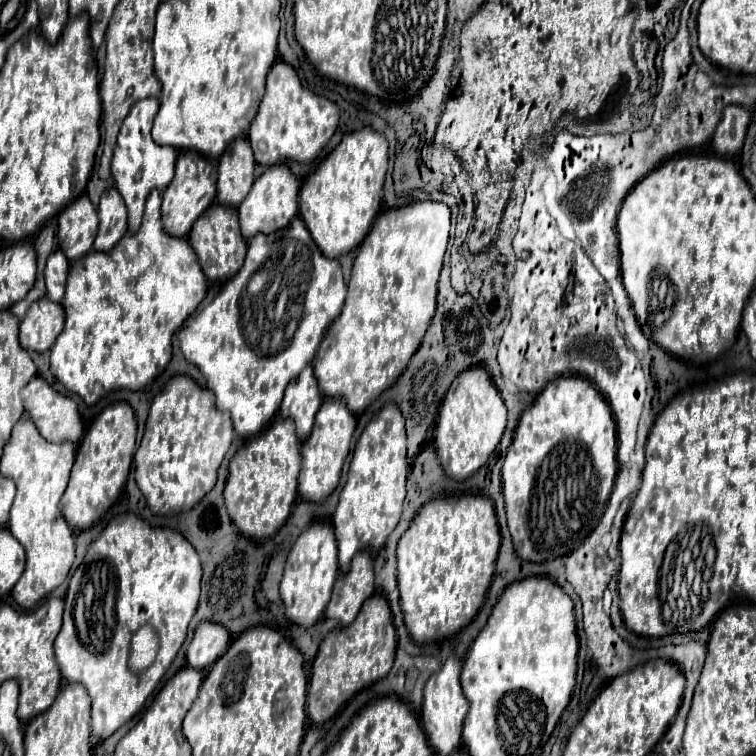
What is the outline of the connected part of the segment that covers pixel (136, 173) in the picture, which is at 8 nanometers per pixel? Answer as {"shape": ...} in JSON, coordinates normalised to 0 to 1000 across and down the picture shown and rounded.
{"shape":[[[192,130],[189,135],[179,135],[179,143],[173,143],[173,151],[168,151],[168,156],[163,159],[163,167],[157,172],[157,183],[152,190],[152,206],[147,212],[147,230],[149,230],[152,246],[171,278],[171,310],[179,310],[179,304],[184,304],[184,294],[189,291],[192,265],[197,254],[218,251],[231,230],[234,198],[226,193],[210,193],[200,183],[200,167],[202,167],[202,156],[208,146],[210,146],[208,130]]]}

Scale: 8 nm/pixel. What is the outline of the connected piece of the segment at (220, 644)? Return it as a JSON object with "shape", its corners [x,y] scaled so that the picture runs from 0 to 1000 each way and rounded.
{"shape":[[[266,823],[247,857],[247,878],[258,886],[274,886],[287,870],[292,870],[306,849],[306,839],[295,828],[282,823]]]}

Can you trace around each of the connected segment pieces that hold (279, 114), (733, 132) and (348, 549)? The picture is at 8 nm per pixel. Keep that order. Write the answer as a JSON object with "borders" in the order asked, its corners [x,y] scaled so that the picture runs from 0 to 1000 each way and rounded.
{"borders":[[[[374,79],[364,82],[356,101],[351,127],[343,138],[343,148],[332,161],[329,190],[335,196],[340,217],[358,220],[369,212],[390,212],[390,214],[411,214],[425,198],[433,193],[438,180],[443,177],[448,161],[448,143],[433,130],[403,119],[390,98],[390,93]]],[[[962,140],[956,148],[956,159],[948,167],[946,180],[940,185],[943,198],[959,209],[972,206],[983,193],[988,167],[991,167],[991,148],[980,140]]],[[[512,534],[485,561],[470,590],[467,608],[462,614],[459,640],[448,653],[448,667],[440,680],[451,759],[459,759],[464,741],[472,730],[485,728],[488,733],[499,733],[509,722],[512,709],[528,693],[533,677],[538,627],[541,627],[541,611],[538,611],[536,558],[530,542],[525,542],[525,537],[520,534]]]]}

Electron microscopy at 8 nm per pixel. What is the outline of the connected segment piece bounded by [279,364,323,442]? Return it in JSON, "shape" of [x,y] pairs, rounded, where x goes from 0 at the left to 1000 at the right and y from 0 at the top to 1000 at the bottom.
{"shape":[[[406,481],[403,489],[396,495],[396,500],[380,511],[369,548],[372,553],[385,553],[390,558],[393,577],[401,585],[406,582],[406,574],[411,574],[411,563],[417,558],[417,548],[425,534],[427,524],[414,497],[414,484]]]}

